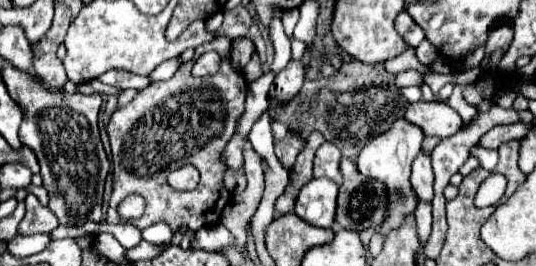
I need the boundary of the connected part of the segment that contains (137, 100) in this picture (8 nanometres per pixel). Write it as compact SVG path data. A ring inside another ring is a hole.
M214 36L214 40L198 46L194 56L198 58L204 50L216 50L224 58L218 74L194 78L190 74L194 60L184 62L170 80L152 82L144 90L138 90L132 102L112 114L106 130L112 146L114 192L110 198L106 222L122 222L116 214L116 208L128 194L140 194L146 200L144 214L132 220L132 224L140 230L156 222L166 222L172 230L182 224L190 230L198 230L218 222L220 212L230 196L222 186L226 166L220 164L216 156L236 128L236 120L244 110L248 90L248 82L232 66L230 48L232 40L228 36ZM180 164L192 164L200 172L200 186L194 192L174 192L166 184L168 172L180 168Z

